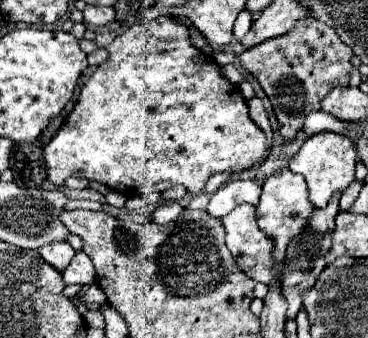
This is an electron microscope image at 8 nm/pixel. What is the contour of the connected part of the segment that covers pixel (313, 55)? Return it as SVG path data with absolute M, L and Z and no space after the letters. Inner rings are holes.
M312 19L296 21L294 31L244 51L238 61L242 69L258 79L264 93L272 101L284 141L294 141L296 133L304 125L304 117L308 117L312 111L318 111L320 101L334 87L348 87L352 55L352 49L340 41L338 33L332 27L328 27L324 21Z

